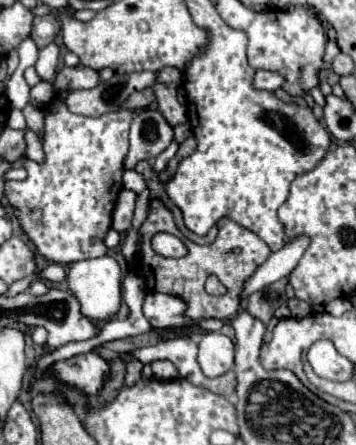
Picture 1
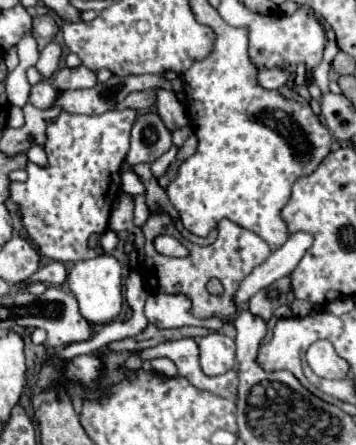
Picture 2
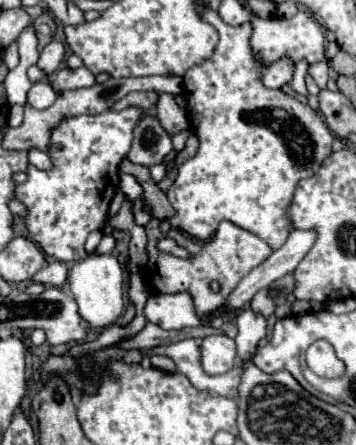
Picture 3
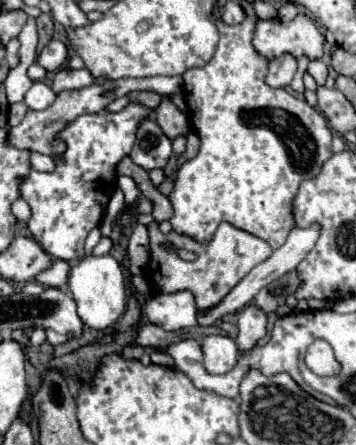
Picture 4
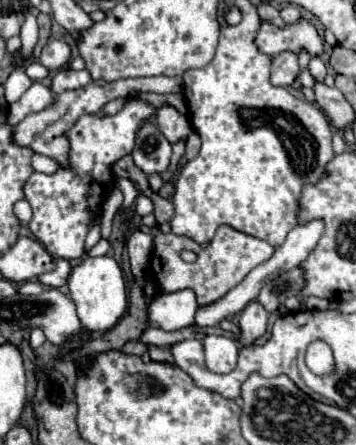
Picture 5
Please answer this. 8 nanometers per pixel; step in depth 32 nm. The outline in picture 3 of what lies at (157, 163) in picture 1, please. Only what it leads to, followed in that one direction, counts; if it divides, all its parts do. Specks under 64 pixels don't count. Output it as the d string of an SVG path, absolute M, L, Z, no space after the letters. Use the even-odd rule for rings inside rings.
M172 152L170 156L166 156L166 160L164 160L162 164L156 164L156 166L152 166L152 168L150 168L150 176L152 176L152 180L154 180L156 184L166 176L166 164L168 164L174 156L176 156L176 152Z

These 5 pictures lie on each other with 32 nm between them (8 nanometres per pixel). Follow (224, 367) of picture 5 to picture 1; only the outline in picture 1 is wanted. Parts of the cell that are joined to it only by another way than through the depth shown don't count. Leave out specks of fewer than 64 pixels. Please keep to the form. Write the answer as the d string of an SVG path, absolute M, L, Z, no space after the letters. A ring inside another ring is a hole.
M222 332L204 334L198 350L198 364L208 378L218 378L234 366L234 342Z

